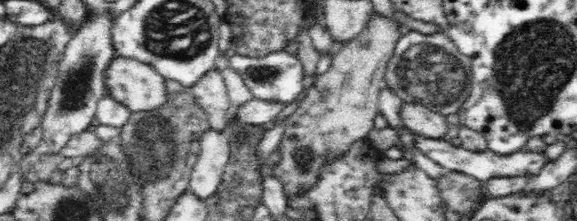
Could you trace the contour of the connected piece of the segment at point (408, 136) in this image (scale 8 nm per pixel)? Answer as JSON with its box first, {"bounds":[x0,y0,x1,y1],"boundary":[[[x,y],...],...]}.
{"bounds":[394,127,547,182],"boundary":[[[394,127],[397,129],[399,140],[406,147],[417,147],[424,155],[427,155],[432,161],[441,165],[444,169],[459,171],[480,181],[484,182],[490,178],[497,177],[514,177],[518,175],[524,175],[527,177],[533,177],[540,173],[541,169],[547,164],[545,152],[534,152],[532,150],[526,150],[522,148],[512,152],[508,155],[500,155],[494,153],[494,151],[484,150],[481,152],[473,152],[464,149],[462,146],[453,146],[450,141],[447,142],[441,139],[432,139],[428,137],[422,137],[417,133],[413,133],[412,130],[406,127]]]}

